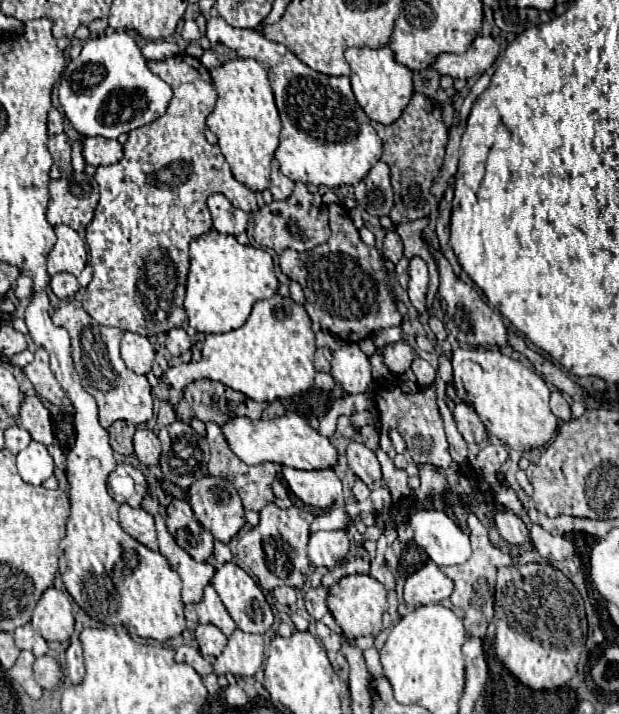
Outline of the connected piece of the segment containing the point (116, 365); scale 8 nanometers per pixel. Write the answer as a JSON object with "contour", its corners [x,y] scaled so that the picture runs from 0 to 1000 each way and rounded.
{"contour":[[[116,419],[100,424],[87,441],[87,452],[107,458],[116,472],[116,500],[126,511],[126,522],[132,531],[132,542],[155,559],[162,573],[162,595],[178,598],[184,590],[200,587],[216,595],[233,595],[249,584],[246,578],[246,550],[233,525],[220,525],[210,520],[194,500],[194,475],[200,469],[197,461],[168,458],[155,452],[132,430],[129,422]]]}

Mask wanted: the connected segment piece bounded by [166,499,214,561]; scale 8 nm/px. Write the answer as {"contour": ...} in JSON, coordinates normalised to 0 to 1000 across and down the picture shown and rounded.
{"contour":[[[281,699],[268,710],[268,738],[284,761],[313,783],[333,786],[342,777],[346,752],[313,724],[307,707],[294,699]]]}

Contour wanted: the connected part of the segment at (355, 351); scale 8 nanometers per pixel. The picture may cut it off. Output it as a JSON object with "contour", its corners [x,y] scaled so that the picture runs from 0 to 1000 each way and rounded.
{"contour":[[[556,480],[553,489],[540,492],[536,528],[562,550],[588,550],[601,536],[601,514],[591,494],[575,480]]]}

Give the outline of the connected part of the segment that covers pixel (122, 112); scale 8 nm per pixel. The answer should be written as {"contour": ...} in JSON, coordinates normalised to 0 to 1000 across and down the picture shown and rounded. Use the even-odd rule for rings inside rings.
{"contour":[[[184,43],[181,49],[162,49],[155,55],[142,55],[132,66],[132,74],[126,83],[116,83],[97,111],[97,122],[94,122],[94,136],[97,136],[97,147],[103,153],[107,167],[116,172],[116,178],[132,189],[132,192],[171,192],[171,195],[191,195],[194,186],[207,186],[226,175],[236,175],[242,169],[249,169],[255,161],[262,161],[268,155],[271,141],[278,139],[278,125],[275,119],[268,119],[255,105],[249,105],[239,94],[236,94],[236,83],[229,80],[220,57],[204,46],[204,43]],[[200,133],[226,133],[236,141],[236,153],[223,155],[204,155],[200,147]]]}

